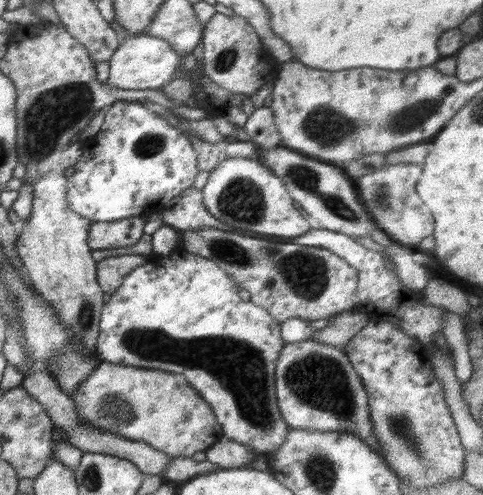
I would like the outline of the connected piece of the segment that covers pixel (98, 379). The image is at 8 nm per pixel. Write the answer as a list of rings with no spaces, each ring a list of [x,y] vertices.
[[[101,360],[99,367],[91,371],[91,375],[79,385],[77,391],[69,395],[69,399],[75,402],[79,418],[83,418],[89,426],[119,434],[123,438],[143,441],[173,457],[192,457],[197,451],[209,449],[223,436],[221,424],[217,421],[213,408],[185,376],[161,369],[143,369]]]

